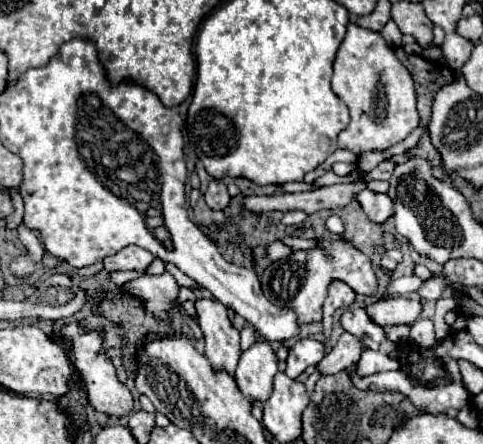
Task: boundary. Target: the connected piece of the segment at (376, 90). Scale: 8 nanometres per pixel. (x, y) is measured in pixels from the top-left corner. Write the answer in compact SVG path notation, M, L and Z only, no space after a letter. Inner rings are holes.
M350 22L346 28L346 36L334 60L332 88L350 110L350 124L344 132L340 132L338 148L346 148L354 154L368 150L388 150L396 142L404 140L420 122L410 72L404 68L404 64L400 64L394 50L378 32L360 28L358 24ZM376 96L384 100L384 116L380 116L374 106Z

